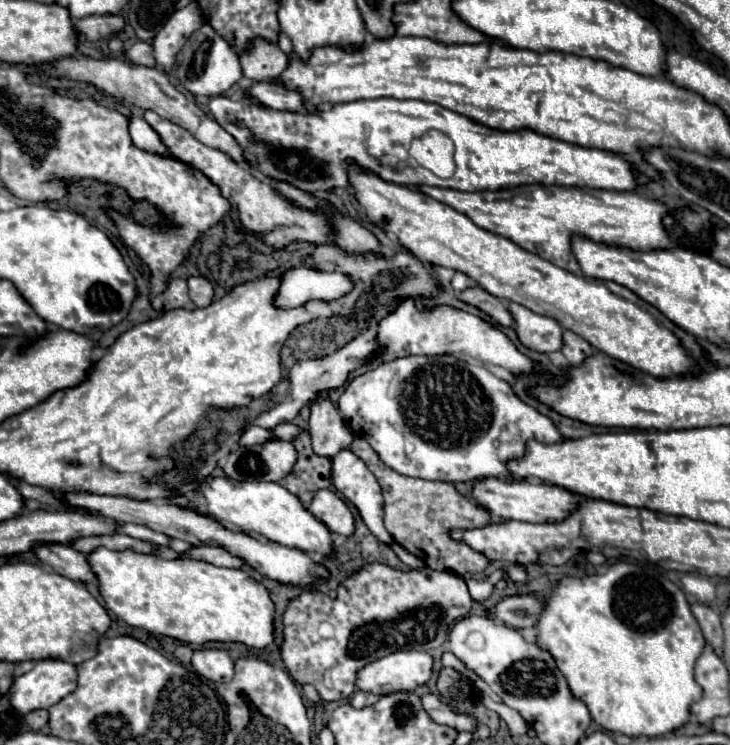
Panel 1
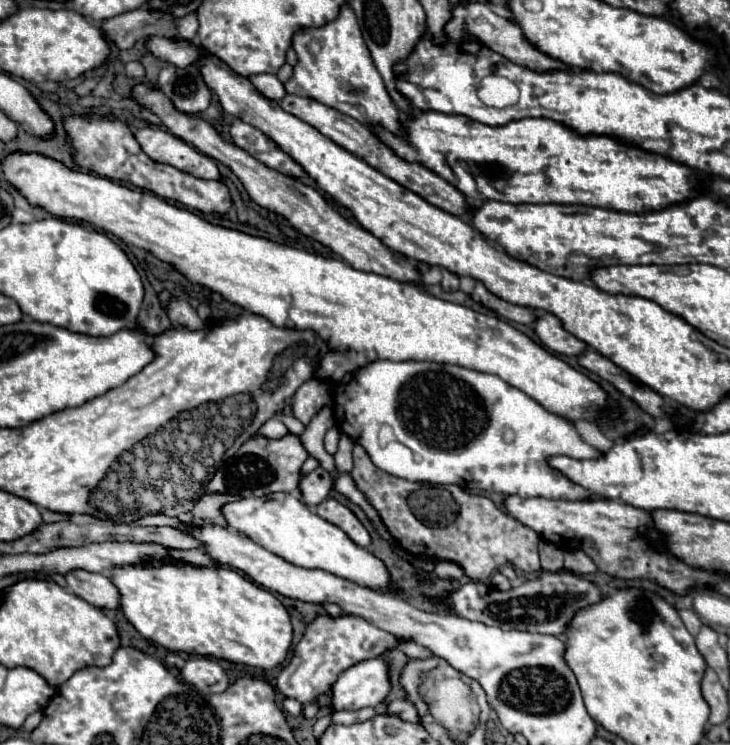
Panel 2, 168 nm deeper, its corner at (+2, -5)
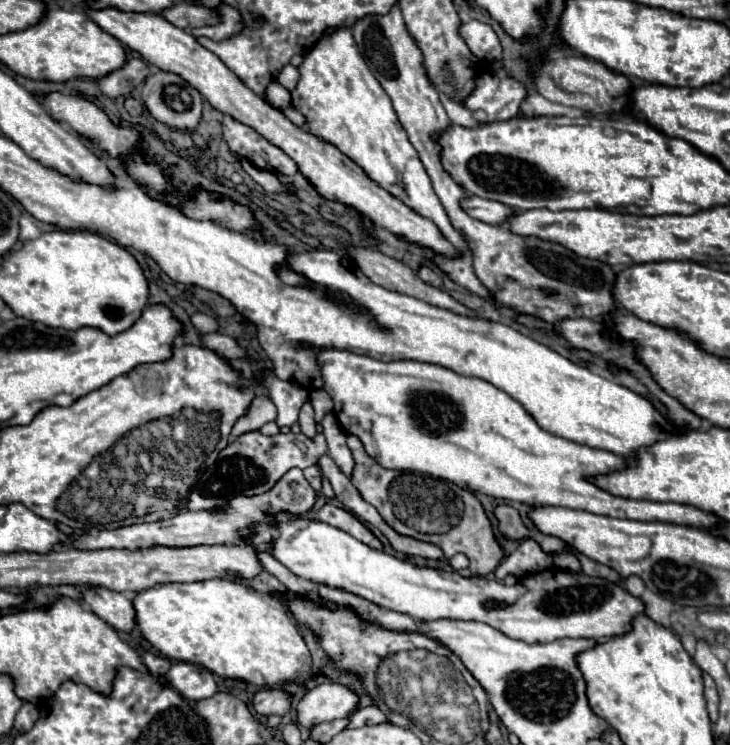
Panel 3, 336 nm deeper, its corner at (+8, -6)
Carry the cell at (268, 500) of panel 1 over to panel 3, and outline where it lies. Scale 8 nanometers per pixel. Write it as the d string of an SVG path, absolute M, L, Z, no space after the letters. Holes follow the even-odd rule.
M278 512L278 536L272 540L270 554L292 574L314 584L348 590L388 610L400 610L420 620L476 620L484 622L510 638L536 644L558 638L608 640L630 630L630 620L644 612L640 598L634 598L618 584L604 578L590 578L582 572L544 570L522 576L514 586L506 586L482 576L464 578L458 572L416 568L380 550L364 546L350 534L294 512Z

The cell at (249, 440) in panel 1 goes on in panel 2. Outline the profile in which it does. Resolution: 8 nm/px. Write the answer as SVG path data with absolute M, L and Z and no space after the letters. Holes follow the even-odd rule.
M268 419L262 427L260 427L260 433L258 435L264 435L268 439L280 439L288 433L286 425L280 421L280 419Z

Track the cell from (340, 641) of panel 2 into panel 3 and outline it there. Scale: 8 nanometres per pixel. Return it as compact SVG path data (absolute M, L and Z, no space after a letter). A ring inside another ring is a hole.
M272 686L272 688L262 688L256 696L254 696L254 702L252 702L254 710L258 714L264 714L264 716L270 716L270 714L286 714L290 712L290 706L292 706L292 694L278 688L278 686Z

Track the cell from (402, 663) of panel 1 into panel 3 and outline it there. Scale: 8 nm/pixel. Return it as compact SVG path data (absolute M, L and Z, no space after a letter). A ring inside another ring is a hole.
M324 682L312 688L298 704L298 722L312 728L320 722L346 718L358 708L358 694L340 682Z

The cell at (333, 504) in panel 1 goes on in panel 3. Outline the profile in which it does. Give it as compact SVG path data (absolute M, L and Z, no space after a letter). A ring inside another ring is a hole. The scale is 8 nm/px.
M324 504L320 510L318 510L318 520L334 526L334 528L340 528L344 532L348 532L350 536L354 536L356 540L364 542L366 546L374 548L374 550L382 550L382 544L380 540L354 516L350 514L348 510L340 508L340 506L334 506L334 504Z

